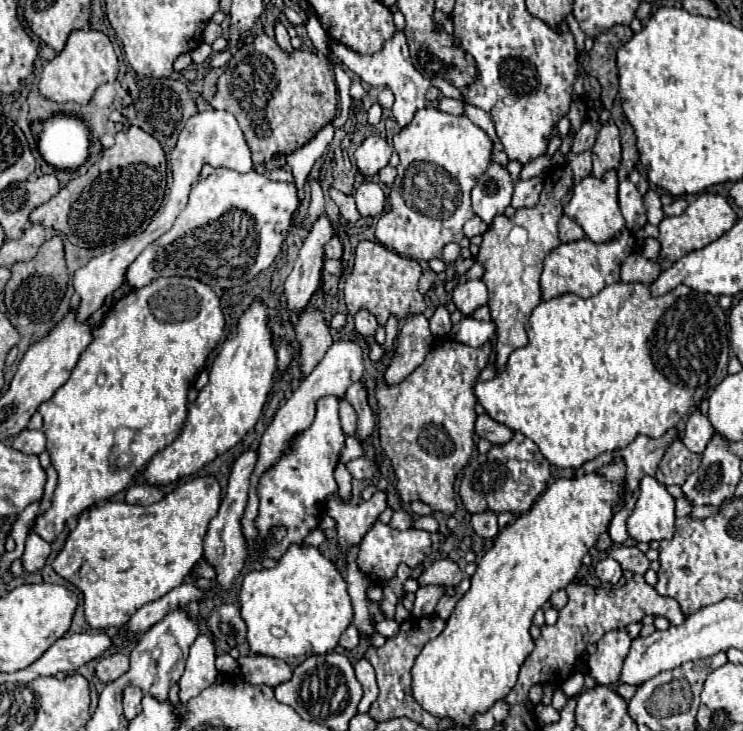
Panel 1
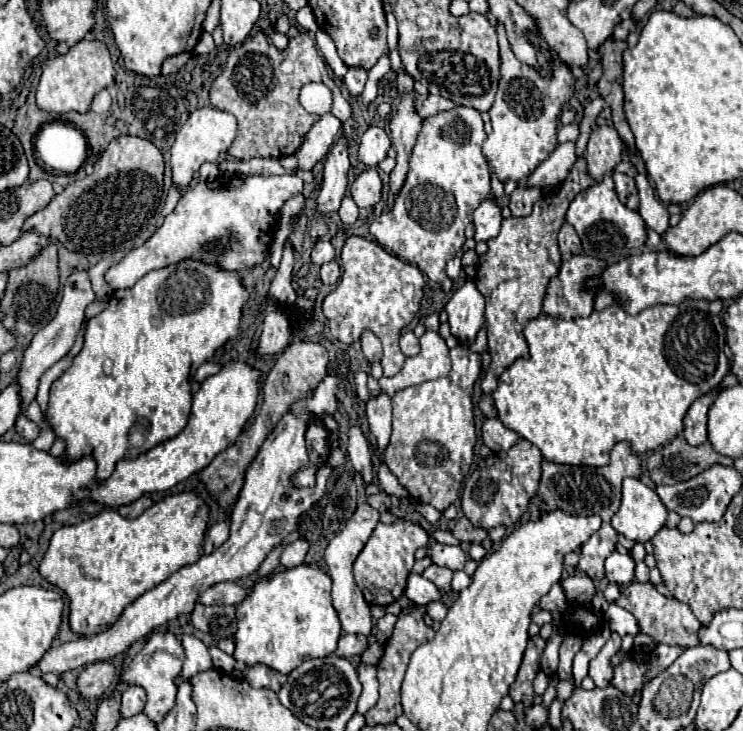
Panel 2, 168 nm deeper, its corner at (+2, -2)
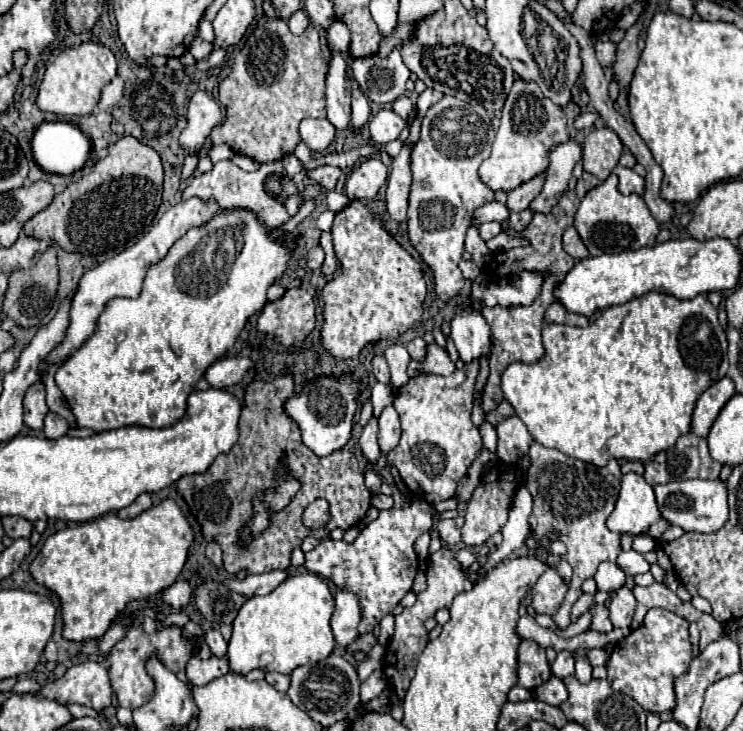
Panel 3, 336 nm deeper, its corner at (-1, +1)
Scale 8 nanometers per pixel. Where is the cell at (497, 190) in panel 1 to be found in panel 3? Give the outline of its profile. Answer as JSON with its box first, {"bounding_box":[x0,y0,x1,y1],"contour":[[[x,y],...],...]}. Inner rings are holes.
{"bounding_box":[478,222,502,240],"contour":[[[486,222],[486,224],[482,224],[478,230],[480,230],[482,240],[490,240],[490,238],[494,238],[496,234],[502,232],[502,226],[500,226],[500,222]]]}

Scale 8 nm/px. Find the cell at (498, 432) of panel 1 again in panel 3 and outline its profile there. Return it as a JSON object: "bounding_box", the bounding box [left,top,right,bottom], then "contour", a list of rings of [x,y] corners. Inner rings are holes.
{"bounding_box":[496,416,532,464],"contour":[[[510,416],[510,418],[502,420],[496,426],[496,432],[498,432],[496,454],[502,462],[510,464],[510,462],[514,462],[516,458],[520,458],[522,454],[528,452],[532,436],[518,416]]]}

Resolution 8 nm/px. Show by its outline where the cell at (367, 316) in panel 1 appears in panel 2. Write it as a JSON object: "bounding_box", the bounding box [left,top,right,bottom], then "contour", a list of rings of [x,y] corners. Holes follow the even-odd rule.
{"bounding_box":[361,331,383,363],"contour":[[[365,331],[363,337],[361,337],[361,347],[363,347],[363,355],[369,363],[375,363],[375,361],[381,361],[381,355],[383,355],[383,349],[381,349],[381,341],[371,333],[371,331]]]}

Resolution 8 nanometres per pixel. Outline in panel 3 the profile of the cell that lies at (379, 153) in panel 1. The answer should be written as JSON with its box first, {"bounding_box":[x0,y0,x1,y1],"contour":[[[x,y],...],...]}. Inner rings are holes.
{"bounding_box":[370,110,406,146],"contour":[[[380,110],[376,116],[370,118],[370,136],[374,140],[374,144],[384,146],[392,140],[396,140],[400,136],[400,132],[406,128],[406,122],[394,114],[392,110]]]}

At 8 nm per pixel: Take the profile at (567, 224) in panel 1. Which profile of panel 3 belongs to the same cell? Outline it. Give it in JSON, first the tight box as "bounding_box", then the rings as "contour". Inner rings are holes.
{"bounding_box":[562,226,588,260],"contour":[[[574,226],[566,228],[564,236],[562,236],[562,242],[564,242],[564,250],[574,258],[574,260],[582,260],[582,258],[588,258],[588,250],[584,246],[584,242],[580,240],[578,232]]]}

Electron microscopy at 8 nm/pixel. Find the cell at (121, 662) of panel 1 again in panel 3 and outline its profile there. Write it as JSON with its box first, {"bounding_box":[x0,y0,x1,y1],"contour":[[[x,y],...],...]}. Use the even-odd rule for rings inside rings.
{"bounding_box":[38,662,112,710],"contour":[[[82,662],[72,666],[60,680],[44,686],[38,696],[56,700],[60,704],[82,704],[94,710],[104,710],[112,700],[112,684],[106,664]]]}

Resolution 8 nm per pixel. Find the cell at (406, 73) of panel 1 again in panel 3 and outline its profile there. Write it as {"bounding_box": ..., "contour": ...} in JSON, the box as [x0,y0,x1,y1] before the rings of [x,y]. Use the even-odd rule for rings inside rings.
{"bounding_box":[386,144,414,222],"contour":[[[404,144],[400,154],[392,160],[388,186],[386,186],[386,204],[388,212],[396,222],[406,220],[406,208],[408,208],[408,192],[412,184],[412,172],[410,172],[410,156],[412,156],[414,144]]]}

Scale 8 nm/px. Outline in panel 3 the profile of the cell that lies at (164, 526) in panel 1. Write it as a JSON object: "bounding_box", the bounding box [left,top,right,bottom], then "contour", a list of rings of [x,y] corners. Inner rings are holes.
{"bounding_box":[30,498,192,642],"contour":[[[166,498],[132,520],[106,514],[48,536],[30,572],[38,584],[60,596],[64,638],[82,642],[100,638],[128,602],[146,600],[168,588],[182,572],[192,544],[190,522],[180,506]]]}

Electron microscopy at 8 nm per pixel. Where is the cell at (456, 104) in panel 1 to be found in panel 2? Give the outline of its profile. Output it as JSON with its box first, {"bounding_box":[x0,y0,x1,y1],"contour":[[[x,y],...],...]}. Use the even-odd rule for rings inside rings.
{"bounding_box":[417,95,455,119],"contour":[[[429,95],[429,97],[423,101],[423,105],[417,109],[417,113],[419,113],[421,119],[425,119],[425,117],[435,115],[435,113],[439,113],[439,111],[447,111],[447,109],[451,109],[453,105],[455,105],[455,103],[451,103],[451,99],[445,99],[445,97],[441,97],[441,95]]]}

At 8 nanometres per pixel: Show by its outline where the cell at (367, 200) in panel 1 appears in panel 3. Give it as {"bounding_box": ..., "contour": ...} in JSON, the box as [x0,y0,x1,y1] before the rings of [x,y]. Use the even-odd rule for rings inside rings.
{"bounding_box":[346,158,386,200],"contour":[[[378,158],[364,160],[358,168],[352,170],[346,182],[346,196],[350,200],[372,200],[378,190],[386,184],[386,166]]]}

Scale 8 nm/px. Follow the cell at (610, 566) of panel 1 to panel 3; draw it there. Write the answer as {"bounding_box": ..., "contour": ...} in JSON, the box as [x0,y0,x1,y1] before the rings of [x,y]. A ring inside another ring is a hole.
{"bounding_box":[616,550,650,576],"contour":[[[628,550],[628,552],[620,552],[616,558],[616,564],[624,570],[626,576],[636,576],[636,574],[644,574],[650,570],[650,564],[644,560],[642,554],[638,554],[636,550]]]}

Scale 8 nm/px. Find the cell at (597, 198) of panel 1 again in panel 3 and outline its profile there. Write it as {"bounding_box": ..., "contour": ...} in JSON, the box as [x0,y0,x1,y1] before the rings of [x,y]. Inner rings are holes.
{"bounding_box":[574,174,660,256],"contour":[[[610,174],[600,186],[592,188],[580,202],[574,226],[584,240],[590,256],[602,256],[602,254],[614,254],[614,252],[626,252],[636,250],[642,246],[654,246],[656,236],[660,232],[660,224],[654,220],[650,210],[646,208],[644,200],[636,194],[624,196],[616,188],[618,176]]]}

